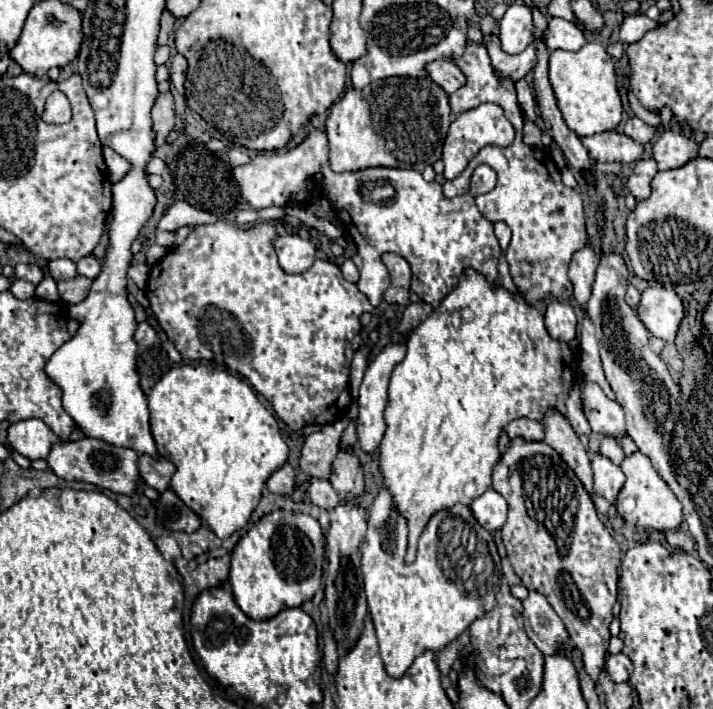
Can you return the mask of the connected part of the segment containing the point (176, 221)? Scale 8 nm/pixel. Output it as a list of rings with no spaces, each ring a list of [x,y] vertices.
[[[175,202],[167,208],[163,218],[159,220],[159,230],[177,230],[181,226],[199,226],[199,224],[215,224],[219,220],[217,214],[207,210],[199,210],[187,202]]]

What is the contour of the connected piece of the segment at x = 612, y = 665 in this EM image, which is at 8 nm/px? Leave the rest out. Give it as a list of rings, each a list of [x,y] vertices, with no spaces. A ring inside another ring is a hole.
[[[621,652],[621,654],[613,654],[607,660],[607,672],[611,674],[613,682],[627,682],[629,674],[633,672],[633,662]]]

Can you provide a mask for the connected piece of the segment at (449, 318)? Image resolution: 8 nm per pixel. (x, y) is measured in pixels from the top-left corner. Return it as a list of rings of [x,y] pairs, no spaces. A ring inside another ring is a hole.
[[[471,268],[465,270],[461,284],[441,302],[441,306],[435,308],[433,314],[415,328],[415,332],[407,340],[407,354],[405,354],[403,362],[391,374],[389,402],[385,408],[387,430],[385,430],[385,436],[383,436],[381,446],[379,446],[379,472],[383,476],[383,484],[393,498],[395,510],[407,520],[407,528],[409,528],[409,536],[407,536],[409,546],[407,546],[407,556],[405,556],[407,564],[415,560],[417,540],[433,514],[437,514],[439,510],[447,510],[455,504],[469,506],[475,498],[479,498],[491,486],[491,470],[493,470],[493,464],[499,460],[497,440],[499,440],[501,430],[507,426],[507,422],[511,422],[511,418],[527,416],[527,418],[541,422],[543,414],[549,408],[557,408],[559,412],[565,414],[565,398],[567,398],[567,390],[569,390],[571,380],[573,380],[573,368],[565,364],[565,358],[575,358],[575,352],[567,344],[557,342],[547,334],[547,328],[543,324],[543,316],[537,312],[537,308],[533,308],[525,302],[521,292],[517,296],[511,296],[505,288],[491,288],[489,282]]]

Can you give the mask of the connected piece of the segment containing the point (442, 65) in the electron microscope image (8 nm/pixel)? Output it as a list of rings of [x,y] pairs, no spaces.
[[[449,60],[431,62],[431,66],[427,66],[427,72],[429,72],[431,80],[435,84],[439,84],[447,94],[457,92],[465,84],[465,74]]]

